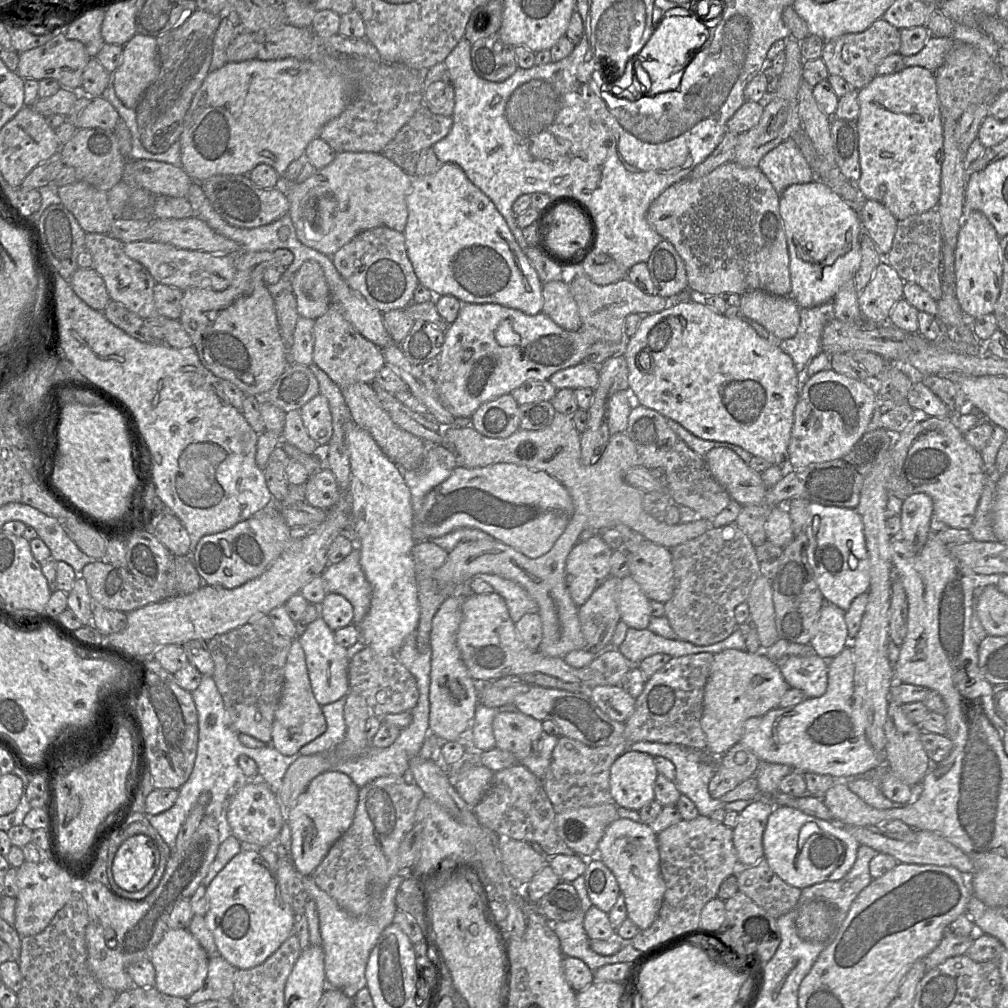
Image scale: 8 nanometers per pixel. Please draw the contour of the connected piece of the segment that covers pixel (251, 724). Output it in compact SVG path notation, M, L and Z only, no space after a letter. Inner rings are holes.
M268 615L207 641L214 662L212 678L238 733L270 743L275 711L284 686L284 668L293 639L281 636Z

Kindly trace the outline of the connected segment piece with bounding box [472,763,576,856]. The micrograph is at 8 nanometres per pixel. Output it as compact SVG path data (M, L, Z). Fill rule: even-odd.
M516 763L495 772L489 789L472 808L480 824L499 837L536 842L547 856L576 854L556 832L556 812L545 792L543 781L521 764Z

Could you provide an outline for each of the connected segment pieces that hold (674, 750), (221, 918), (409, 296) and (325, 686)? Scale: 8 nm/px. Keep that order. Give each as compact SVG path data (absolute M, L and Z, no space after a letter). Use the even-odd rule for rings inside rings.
M636 742L630 746L633 751L647 753L653 757L662 756L670 760L676 768L675 784L681 794L689 797L696 805L699 815L710 815L721 808L725 809L721 799L712 798L709 794L709 782L715 774L718 758L714 758L707 751L696 750L680 744L665 744L659 742Z
M243 845L243 849L206 887L206 924L213 934L220 956L237 969L249 969L263 963L294 933L294 911L282 897L275 872L262 859L257 849L259 848Z
M386 226L360 232L331 258L348 286L380 312L405 309L413 302L419 280L408 258L402 232Z
M318 617L308 625L301 636L296 638L304 651L311 688L318 704L320 706L327 705L346 696L350 691L348 683L349 659L346 648L336 642L334 631L321 617Z

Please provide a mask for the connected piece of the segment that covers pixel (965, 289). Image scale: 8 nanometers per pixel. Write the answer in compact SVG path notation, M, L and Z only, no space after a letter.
M966 211L955 249L956 297L965 316L972 319L993 314L1002 286L1000 237L980 211Z

